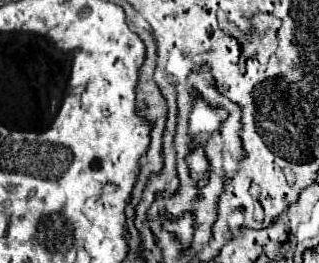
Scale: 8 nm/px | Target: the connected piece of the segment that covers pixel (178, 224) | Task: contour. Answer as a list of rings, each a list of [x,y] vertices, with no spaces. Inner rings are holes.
[[[192,216],[180,218],[176,222],[164,222],[164,228],[174,232],[184,246],[188,246],[192,242],[192,234],[194,234],[194,220],[192,220]]]

